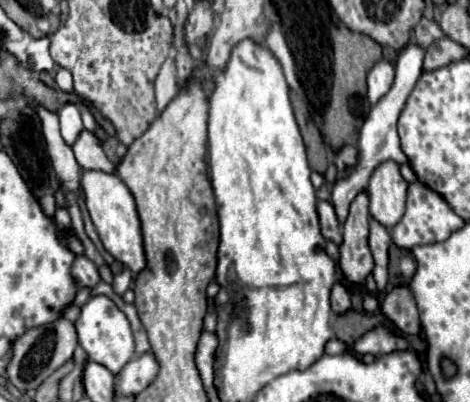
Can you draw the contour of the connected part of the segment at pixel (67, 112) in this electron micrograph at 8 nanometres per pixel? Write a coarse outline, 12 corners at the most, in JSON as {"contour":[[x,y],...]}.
{"contour":[[76,103],[60,107],[62,137],[72,145],[82,131]]}

